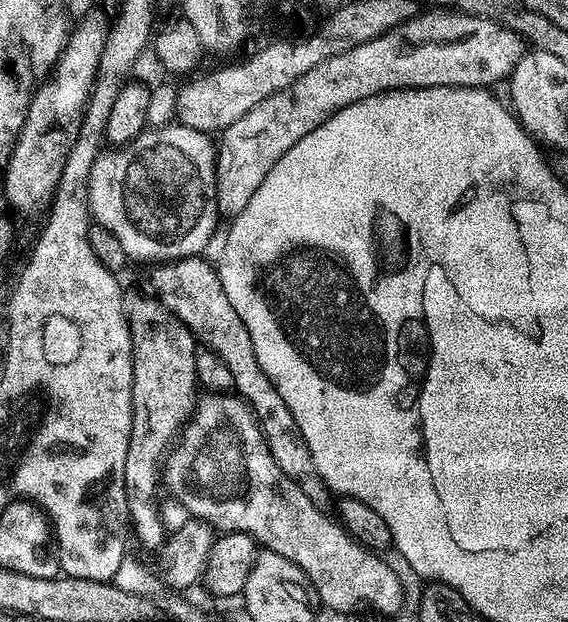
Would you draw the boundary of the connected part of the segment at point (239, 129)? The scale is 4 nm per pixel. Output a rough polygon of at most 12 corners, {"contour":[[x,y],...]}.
{"contour":[[489,19],[475,63],[425,79],[392,31],[313,65],[217,139],[215,201],[240,215],[329,116],[384,91],[504,82],[522,36]]}

